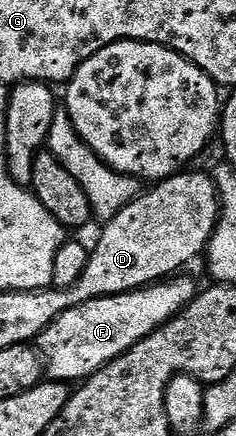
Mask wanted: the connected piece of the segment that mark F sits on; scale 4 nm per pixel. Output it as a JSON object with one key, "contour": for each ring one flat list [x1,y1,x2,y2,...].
{"contour":[[173,276,127,294,112,294,106,298,92,298,75,308,67,308,35,339,41,355,43,374,48,381,77,384,99,372,111,360,123,356,139,340,151,336,163,324,180,314,198,294,196,286,185,276]]}

